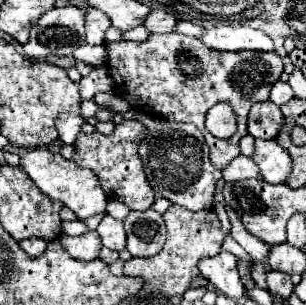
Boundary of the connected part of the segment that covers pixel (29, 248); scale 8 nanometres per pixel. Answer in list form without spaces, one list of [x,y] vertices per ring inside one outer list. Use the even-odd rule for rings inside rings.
[[[29,237],[29,239],[23,239],[19,245],[23,247],[23,251],[25,251],[29,257],[39,257],[39,255],[47,249],[47,241],[41,239],[41,237]]]

